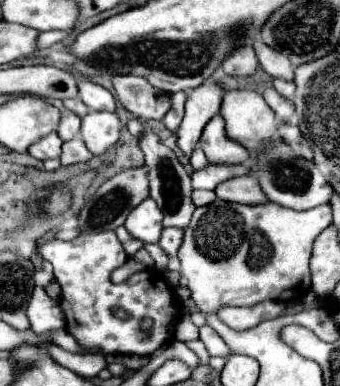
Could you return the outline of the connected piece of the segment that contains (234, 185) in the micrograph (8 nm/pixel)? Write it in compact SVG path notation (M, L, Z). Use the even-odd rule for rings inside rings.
M239 176L239 178L231 178L227 182L221 182L215 188L215 194L221 200L229 200L229 202L237 202L237 204L249 204L249 206L269 202L269 198L261 190L259 180L255 176Z

